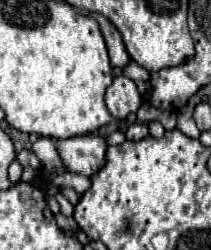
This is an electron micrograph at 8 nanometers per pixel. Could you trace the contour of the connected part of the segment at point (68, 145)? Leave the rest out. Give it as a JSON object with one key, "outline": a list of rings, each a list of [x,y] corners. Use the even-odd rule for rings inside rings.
{"outline":[[[97,135],[57,139],[55,147],[59,151],[59,157],[63,159],[63,165],[71,173],[91,177],[105,163],[107,143],[103,137],[97,137]]]}

